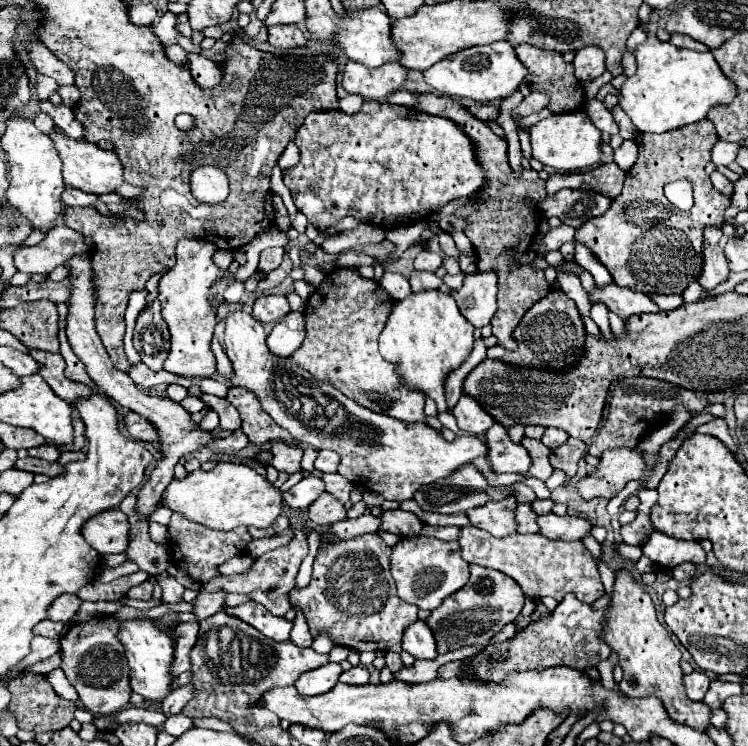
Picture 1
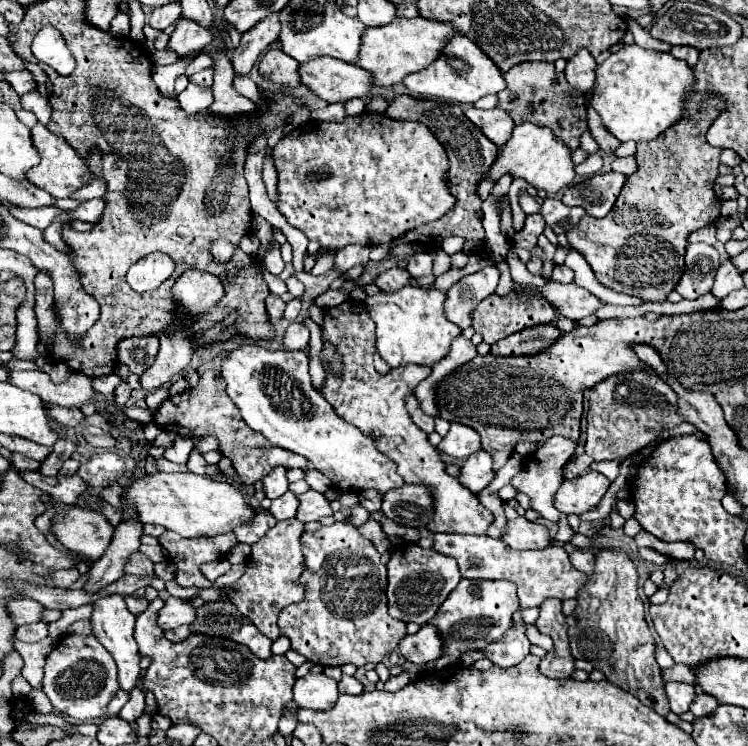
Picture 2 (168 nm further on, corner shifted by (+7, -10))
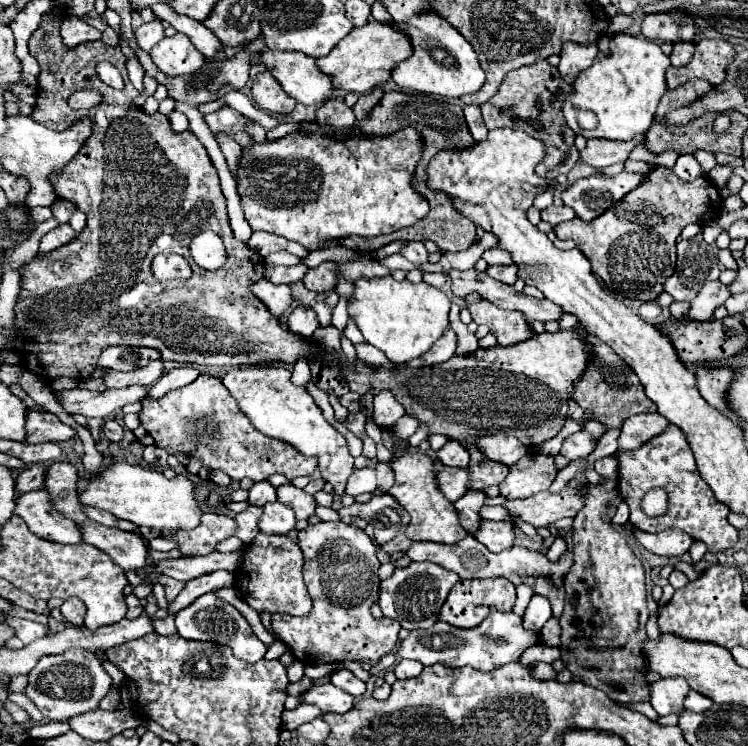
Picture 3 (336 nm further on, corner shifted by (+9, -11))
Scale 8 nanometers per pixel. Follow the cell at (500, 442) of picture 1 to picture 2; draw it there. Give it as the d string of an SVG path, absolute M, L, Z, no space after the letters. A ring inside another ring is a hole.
M477 451L477 455L471 455L459 465L459 483L467 487L471 493L479 493L485 483L489 483L495 477L493 473L493 459L485 455L485 451Z

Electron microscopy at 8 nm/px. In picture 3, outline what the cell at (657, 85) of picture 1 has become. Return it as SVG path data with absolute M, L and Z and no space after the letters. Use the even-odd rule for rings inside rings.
M619 34L619 36L613 36L611 38L611 46L609 46L609 54L607 56L597 56L595 58L595 62L593 62L593 66L591 68L587 68L587 70L583 70L581 74L579 74L579 78L575 80L575 84L573 84L573 88L575 88L575 92L565 100L565 104L563 104L563 114L565 114L565 118L567 118L567 124L570 124L569 119L569 104L578 111L578 119L577 123L580 128L571 128L575 131L576 135L585 136L585 138L607 138L607 140L623 140L623 142L627 142L627 140L633 140L635 136L643 136L649 128L651 128L651 124L653 124L653 116L655 116L655 110L657 110L657 104L659 104L659 100L661 100L661 96L667 92L667 82L665 82L665 72L667 72L667 68L671 66L671 62L669 62L669 56L665 56L663 52L661 52L661 48L659 48L659 44L655 44L653 40L647 40L647 38L637 38L637 36L631 36L631 34Z

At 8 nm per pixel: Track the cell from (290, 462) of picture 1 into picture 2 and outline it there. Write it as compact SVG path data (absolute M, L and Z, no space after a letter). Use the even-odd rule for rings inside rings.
M275 467L265 479L263 479L263 493L267 499L277 499L287 491L287 477L285 477L285 469Z

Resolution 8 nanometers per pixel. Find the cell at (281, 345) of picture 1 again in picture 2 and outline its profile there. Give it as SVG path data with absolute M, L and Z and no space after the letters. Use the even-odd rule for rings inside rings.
M291 323L287 333L285 333L285 339L283 339L285 347L289 351L293 349L305 349L307 343L309 343L309 329L303 325L303 323Z

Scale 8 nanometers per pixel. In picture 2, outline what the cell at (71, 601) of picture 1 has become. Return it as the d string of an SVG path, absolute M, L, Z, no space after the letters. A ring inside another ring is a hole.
M13 597L9 603L7 603L7 611L13 619L15 625L27 625L27 623L37 623L41 621L41 603L35 603L33 599L27 599L27 597Z

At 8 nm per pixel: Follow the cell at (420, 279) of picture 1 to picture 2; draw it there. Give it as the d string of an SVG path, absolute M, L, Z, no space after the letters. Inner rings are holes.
M393 267L393 269L387 269L383 273L379 273L373 283L381 289L381 291L397 291L401 289L403 285L409 283L409 273L405 269L399 269L399 267Z

